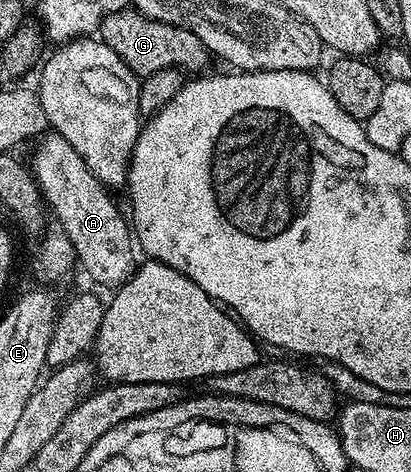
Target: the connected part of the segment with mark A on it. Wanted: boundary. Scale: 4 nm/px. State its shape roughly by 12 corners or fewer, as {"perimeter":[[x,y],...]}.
{"perimeter":[[65,137],[38,143],[35,182],[78,266],[103,287],[137,270],[112,192]]}

